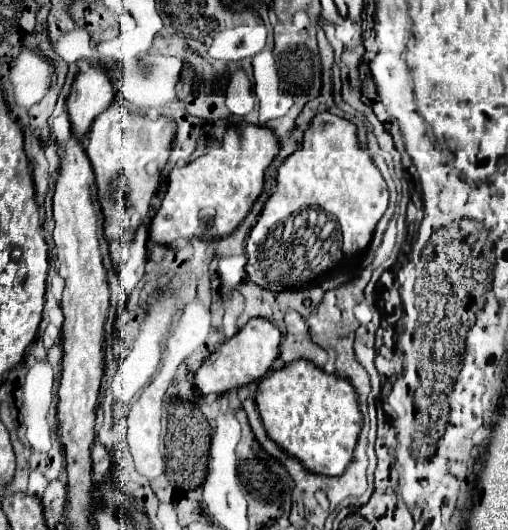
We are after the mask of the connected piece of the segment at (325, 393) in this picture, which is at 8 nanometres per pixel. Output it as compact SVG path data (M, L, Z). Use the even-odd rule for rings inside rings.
M300 359L260 381L256 407L268 437L282 451L318 475L338 477L344 473L362 427L358 395L350 381L328 375L314 363Z

